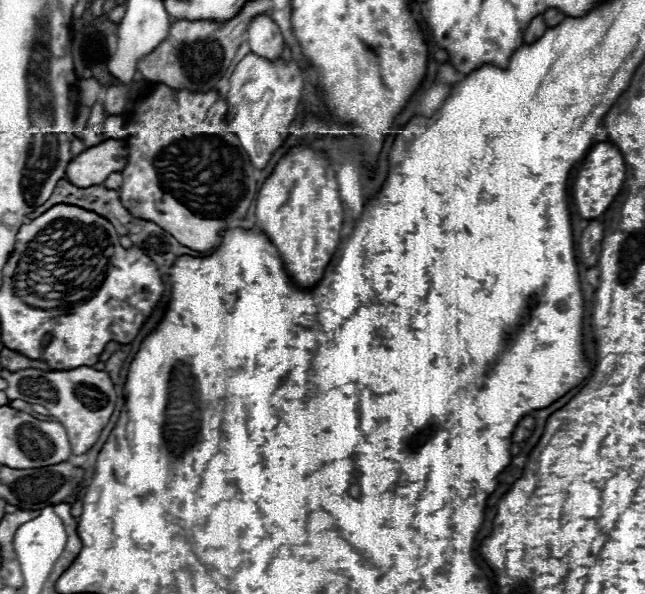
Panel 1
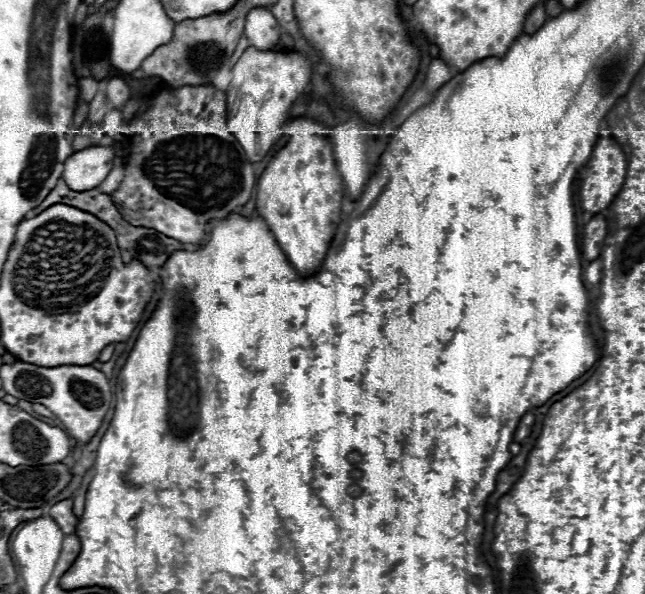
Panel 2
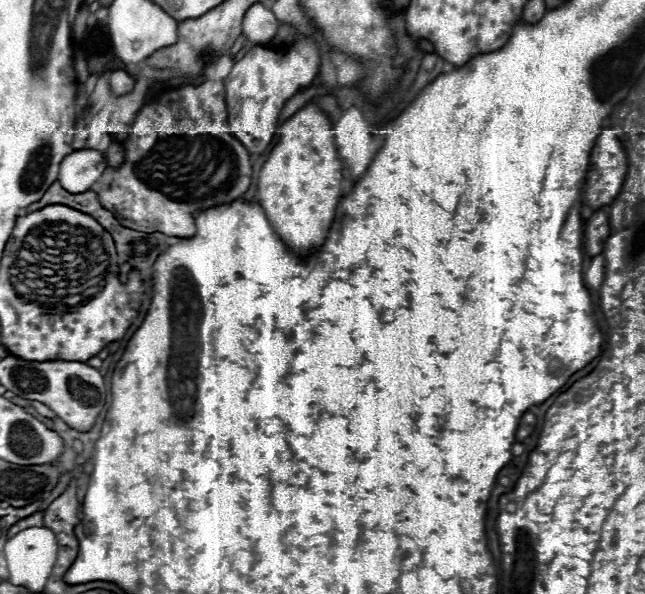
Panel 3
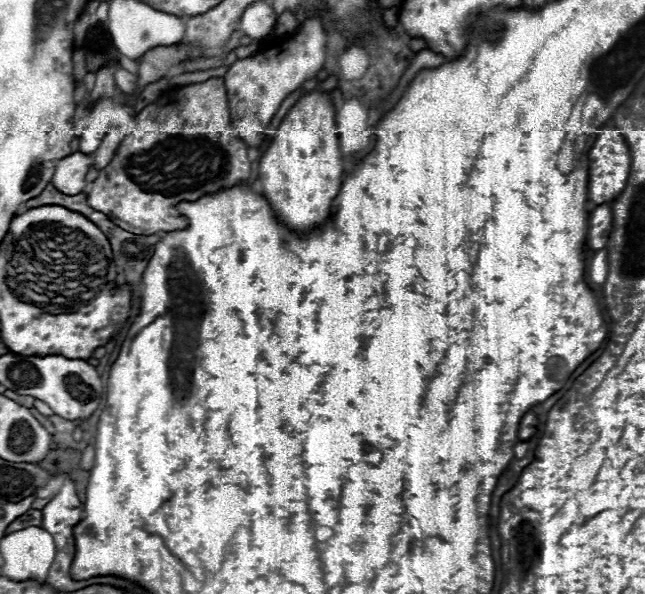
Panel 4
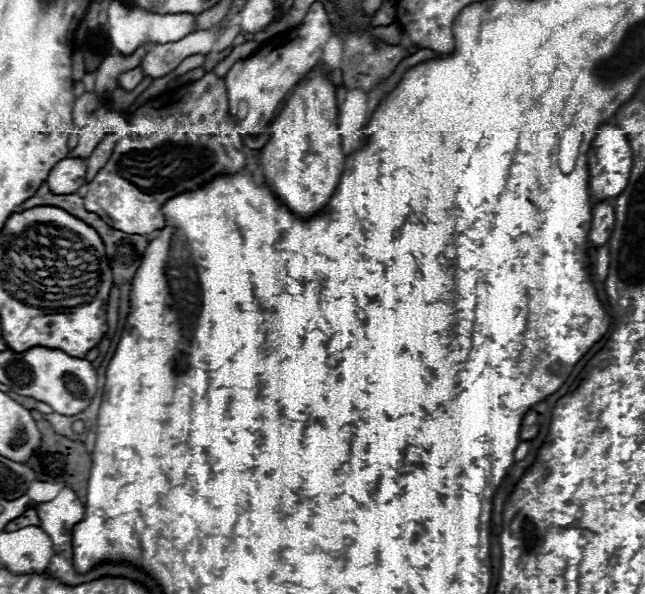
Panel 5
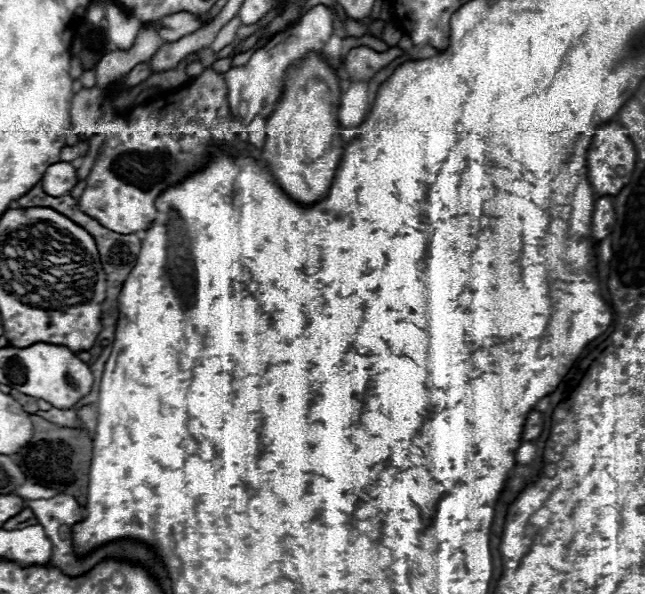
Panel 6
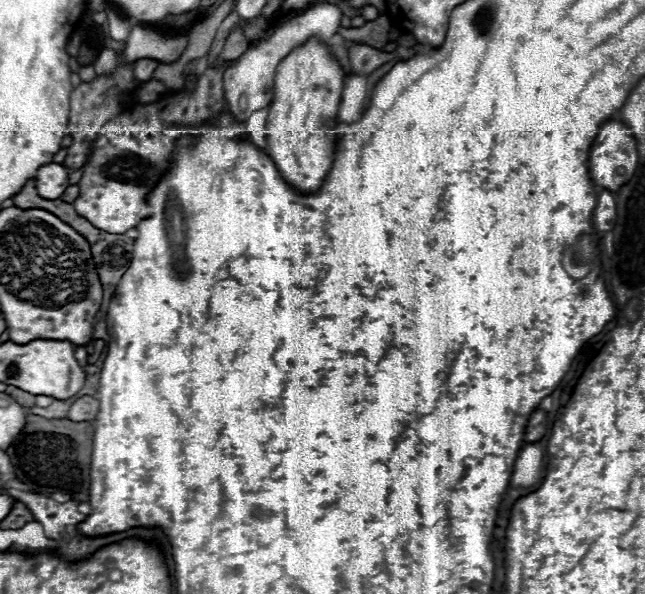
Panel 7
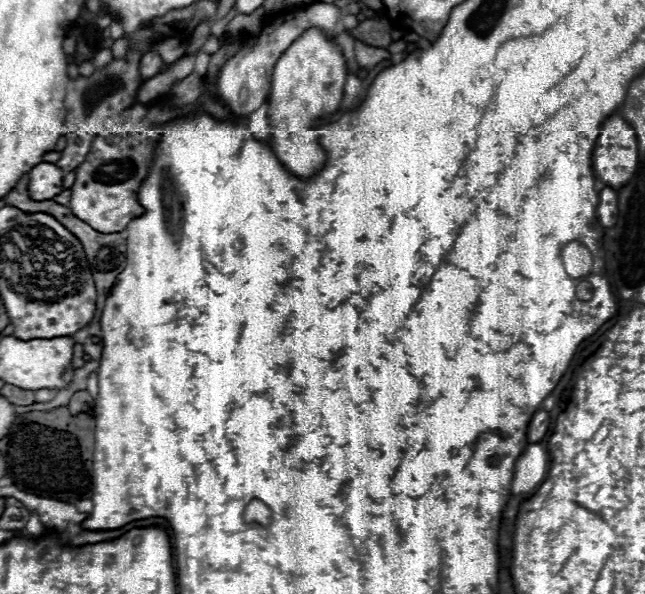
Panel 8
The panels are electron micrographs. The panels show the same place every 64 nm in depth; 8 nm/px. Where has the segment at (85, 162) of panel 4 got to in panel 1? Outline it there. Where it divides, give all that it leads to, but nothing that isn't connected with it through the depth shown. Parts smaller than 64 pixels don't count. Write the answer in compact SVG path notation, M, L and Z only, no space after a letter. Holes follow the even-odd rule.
M106 140L80 152L68 162L66 178L76 188L88 188L88 184L102 184L108 174L122 170L128 164L128 148L120 140Z

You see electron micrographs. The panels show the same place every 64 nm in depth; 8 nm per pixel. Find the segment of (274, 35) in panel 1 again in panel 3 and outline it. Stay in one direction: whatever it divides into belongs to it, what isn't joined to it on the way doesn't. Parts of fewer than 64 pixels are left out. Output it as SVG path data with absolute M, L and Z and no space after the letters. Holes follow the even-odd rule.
M252 4L242 20L242 34L252 44L266 44L274 38L278 30L278 20L264 4Z

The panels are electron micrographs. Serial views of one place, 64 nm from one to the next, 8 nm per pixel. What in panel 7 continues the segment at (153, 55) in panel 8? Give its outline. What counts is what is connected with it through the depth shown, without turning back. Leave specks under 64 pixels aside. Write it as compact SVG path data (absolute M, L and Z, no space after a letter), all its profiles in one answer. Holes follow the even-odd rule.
M142 58L142 60L138 60L134 64L134 76L136 76L136 80L140 80L140 82L150 80L152 74L154 74L154 70L158 68L158 64L160 62L154 60L154 58Z

